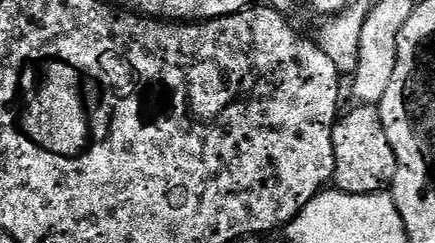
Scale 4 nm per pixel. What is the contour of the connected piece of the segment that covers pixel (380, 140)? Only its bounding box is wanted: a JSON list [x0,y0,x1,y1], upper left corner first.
[332,106,396,194]

